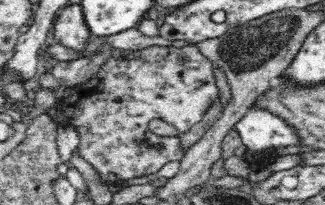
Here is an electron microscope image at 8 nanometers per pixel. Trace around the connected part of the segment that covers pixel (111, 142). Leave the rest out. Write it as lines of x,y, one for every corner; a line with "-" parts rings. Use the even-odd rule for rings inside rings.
159,44
150,48
123,51
112,47
107,59
104,59
90,80
71,87
68,96
56,101
56,123
74,128
80,136
78,156
92,165
100,181
109,188
122,184
123,181
157,173
166,163
180,161
184,151
180,151
178,137
158,137
150,132
148,122
158,118
172,124
181,133
189,132
204,118
204,114
214,106
214,102
218,101
218,89
214,85
212,73
214,65
196,45
165,47
164,44
-
180,55
187,58
183,63
178,63

